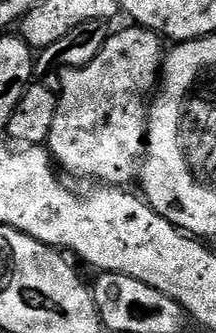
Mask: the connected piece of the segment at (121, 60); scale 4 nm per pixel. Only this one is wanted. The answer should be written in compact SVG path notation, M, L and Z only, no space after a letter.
M134 24L128 27L116 34L114 31L88 66L66 71L57 116L53 116L53 128L45 143L64 175L96 178L96 183L123 188L134 178L136 181L140 173L147 141L149 95L161 81L165 42L153 30Z

